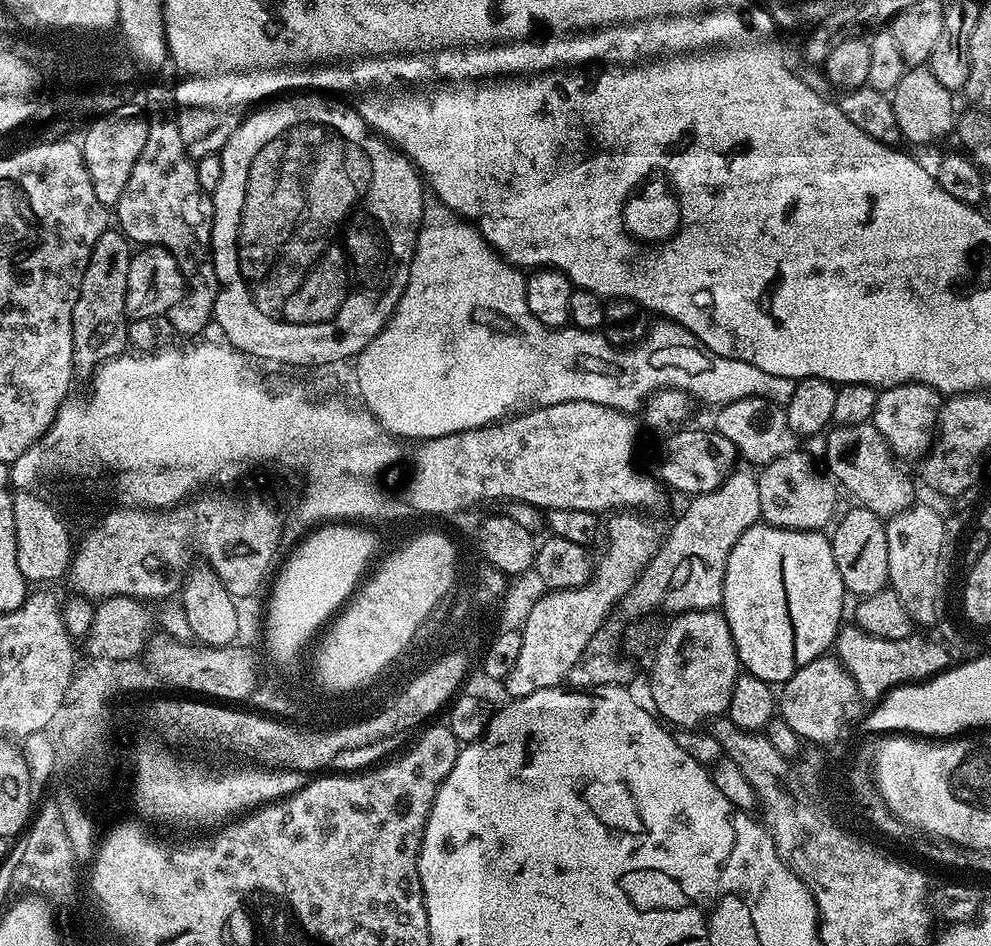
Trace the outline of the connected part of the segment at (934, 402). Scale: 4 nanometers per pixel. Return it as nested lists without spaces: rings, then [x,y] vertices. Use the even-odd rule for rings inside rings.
[[[899,384],[880,392],[870,423],[876,427],[878,434],[882,434],[882,438],[886,438],[893,456],[901,461],[919,462],[932,450],[944,402],[941,392],[929,384]]]

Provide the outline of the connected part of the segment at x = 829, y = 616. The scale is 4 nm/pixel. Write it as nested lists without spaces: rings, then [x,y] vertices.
[[[757,522],[753,528],[746,530],[746,534],[742,534],[742,538],[738,538],[734,550],[730,550],[730,558],[726,562],[722,611],[726,622],[730,626],[730,634],[734,638],[734,646],[736,647],[736,653],[740,659],[743,671],[747,675],[762,678],[765,682],[773,686],[782,686],[799,668],[806,666],[806,662],[814,662],[819,656],[825,655],[835,645],[836,636],[842,627],[840,619],[844,616],[844,599],[846,599],[846,593],[844,583],[842,582],[842,574],[838,574],[838,566],[834,562],[832,541],[827,535],[824,535],[823,531],[795,532],[794,530],[786,530],[785,528],[775,528],[772,524]]]

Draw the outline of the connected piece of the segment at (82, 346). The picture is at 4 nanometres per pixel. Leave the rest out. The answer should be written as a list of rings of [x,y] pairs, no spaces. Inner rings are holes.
[[[106,230],[98,238],[98,242],[90,254],[86,274],[82,278],[78,302],[74,306],[72,371],[77,377],[91,377],[101,364],[105,364],[115,356],[123,355],[129,347],[128,325],[130,319],[124,312],[124,302],[126,300],[127,274],[130,271],[134,248],[123,231],[112,231]]]

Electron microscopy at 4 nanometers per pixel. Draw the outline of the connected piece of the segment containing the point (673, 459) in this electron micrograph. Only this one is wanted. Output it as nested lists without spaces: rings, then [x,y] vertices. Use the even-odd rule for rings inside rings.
[[[676,430],[672,433],[673,436],[668,436],[664,440],[664,445],[660,448],[660,453],[656,456],[656,469],[654,469],[654,475],[659,481],[661,485],[665,489],[673,488],[676,492],[685,492],[685,497],[691,498],[694,496],[701,496],[702,494],[706,494],[710,490],[718,490],[718,486],[722,486],[722,482],[726,482],[726,478],[728,475],[737,467],[736,460],[738,461],[738,453],[736,451],[736,447],[734,446],[734,442],[730,442],[730,438],[722,438],[721,436],[717,436],[713,434],[711,431],[708,432],[678,432],[682,430]]]

